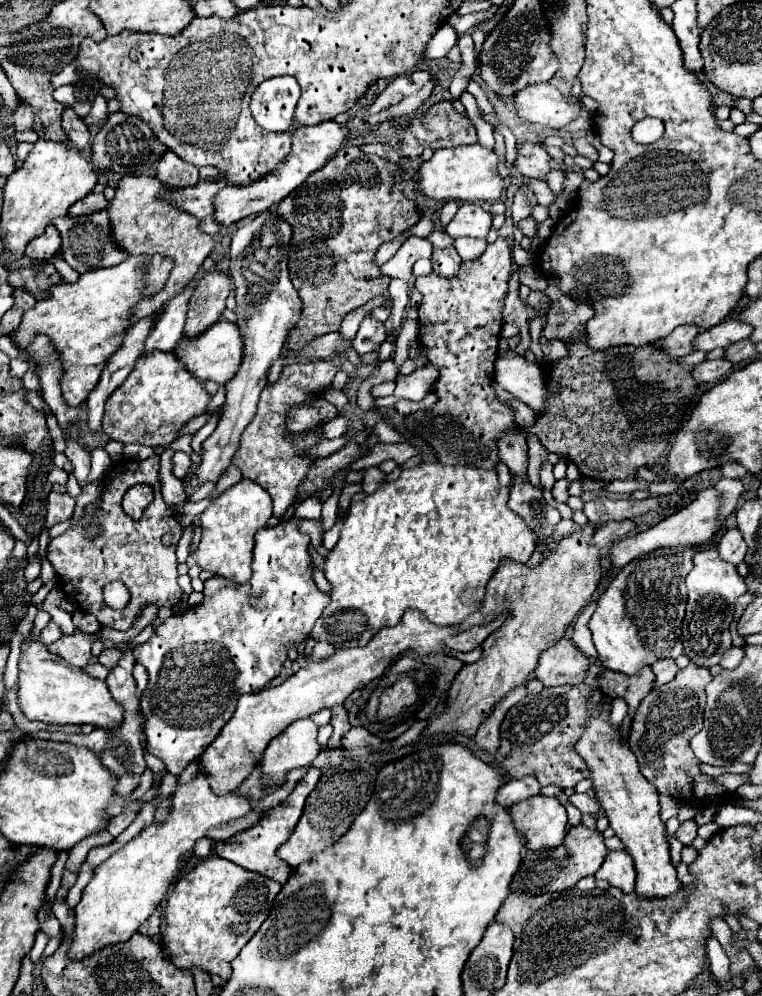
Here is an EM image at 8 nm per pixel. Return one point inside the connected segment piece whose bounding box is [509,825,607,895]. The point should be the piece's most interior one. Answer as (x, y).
(548, 870)

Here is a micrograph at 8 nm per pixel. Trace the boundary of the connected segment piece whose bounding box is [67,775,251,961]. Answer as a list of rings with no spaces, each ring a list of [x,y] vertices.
[[[197,775],[191,783],[179,785],[173,793],[173,811],[167,821],[163,825],[149,825],[139,837],[129,841],[95,869],[93,879],[83,889],[83,897],[75,907],[75,933],[67,957],[71,961],[81,961],[103,947],[131,939],[137,927],[153,915],[175,877],[179,877],[179,861],[185,853],[193,851],[195,841],[205,837],[209,829],[243,817],[249,811],[251,801],[245,797],[237,797],[235,793],[217,797],[205,775]]]

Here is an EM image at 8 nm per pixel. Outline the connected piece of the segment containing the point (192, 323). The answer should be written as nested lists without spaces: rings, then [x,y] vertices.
[[[223,271],[207,273],[195,289],[189,301],[189,315],[185,323],[185,335],[193,337],[213,325],[225,309],[225,299],[231,291],[231,279]]]

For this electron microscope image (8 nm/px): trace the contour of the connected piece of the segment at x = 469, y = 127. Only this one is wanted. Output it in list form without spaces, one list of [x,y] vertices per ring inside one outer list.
[[[441,101],[433,105],[431,109],[423,111],[419,117],[415,117],[405,129],[399,131],[399,149],[407,159],[417,159],[423,155],[425,149],[441,149],[441,147],[457,147],[457,145],[471,145],[477,143],[477,131],[473,123],[467,117],[461,117],[451,101]]]

